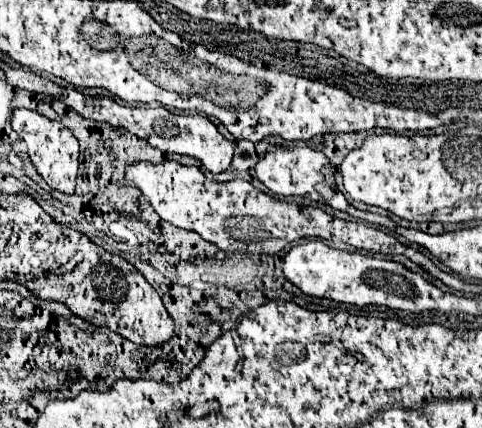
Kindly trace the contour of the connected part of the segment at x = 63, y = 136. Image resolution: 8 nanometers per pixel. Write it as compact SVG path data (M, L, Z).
M13 109L11 113L11 127L15 133L25 141L27 153L31 161L35 163L37 171L43 175L43 179L57 191L63 191L71 195L75 191L75 177L77 177L77 157L79 157L79 143L71 135L67 127L63 127L57 121L51 121L43 117L37 111L29 109Z

